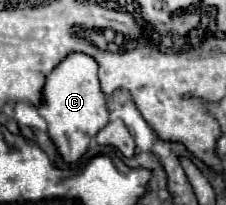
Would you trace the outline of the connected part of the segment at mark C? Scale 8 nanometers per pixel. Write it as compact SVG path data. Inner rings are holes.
M68 53L54 71L46 77L44 89L42 89L42 103L38 105L38 113L48 123L48 135L58 147L62 159L66 163L78 161L86 149L90 139L108 125L108 107L106 107L106 95L100 89L98 83L98 63L94 57L86 53Z

